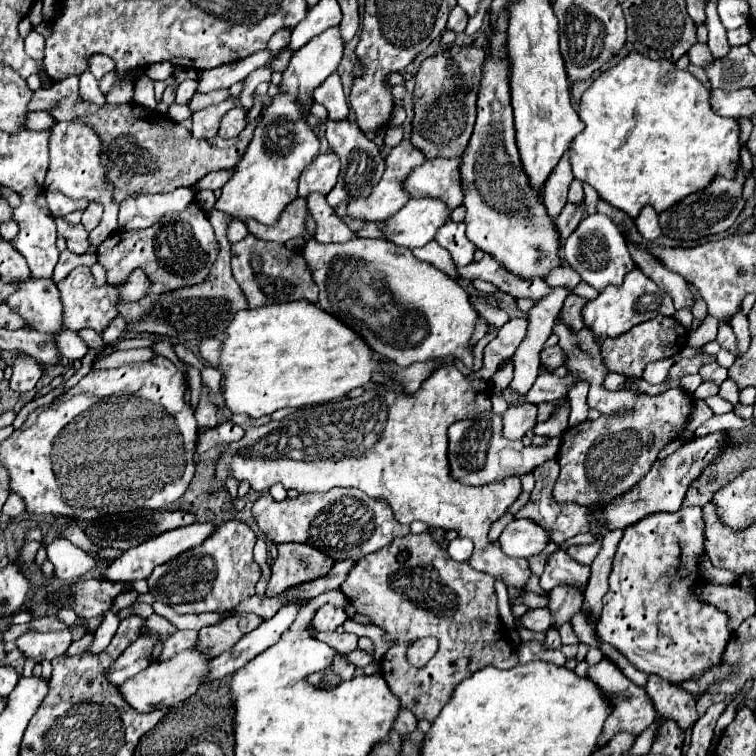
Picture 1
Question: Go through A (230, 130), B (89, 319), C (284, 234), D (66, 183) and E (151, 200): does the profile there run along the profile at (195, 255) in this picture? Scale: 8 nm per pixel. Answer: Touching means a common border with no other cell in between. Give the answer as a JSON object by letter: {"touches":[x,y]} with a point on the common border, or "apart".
{"A":"apart","B":{"touches":[113,286]},"C":"apart","D":{"touches":[107,237]},"E":{"touches":[158,220]}}

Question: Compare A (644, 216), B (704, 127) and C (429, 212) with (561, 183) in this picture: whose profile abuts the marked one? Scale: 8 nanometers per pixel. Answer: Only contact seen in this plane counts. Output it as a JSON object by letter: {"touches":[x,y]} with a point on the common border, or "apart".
{"A":"apart","B":{"touches":[570,165]},"C":"apart"}

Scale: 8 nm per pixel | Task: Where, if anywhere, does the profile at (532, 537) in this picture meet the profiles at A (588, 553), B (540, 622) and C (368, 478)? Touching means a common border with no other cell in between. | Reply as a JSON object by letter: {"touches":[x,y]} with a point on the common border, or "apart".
{"A":"apart","B":"apart","C":{"touches":[509,555]}}

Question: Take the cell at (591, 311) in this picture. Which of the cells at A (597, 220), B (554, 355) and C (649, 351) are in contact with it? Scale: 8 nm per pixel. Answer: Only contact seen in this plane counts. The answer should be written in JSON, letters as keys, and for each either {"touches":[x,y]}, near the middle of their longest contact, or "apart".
{"A":{"touches":[621,283]},"B":"apart","C":{"touches":[636,325]}}

